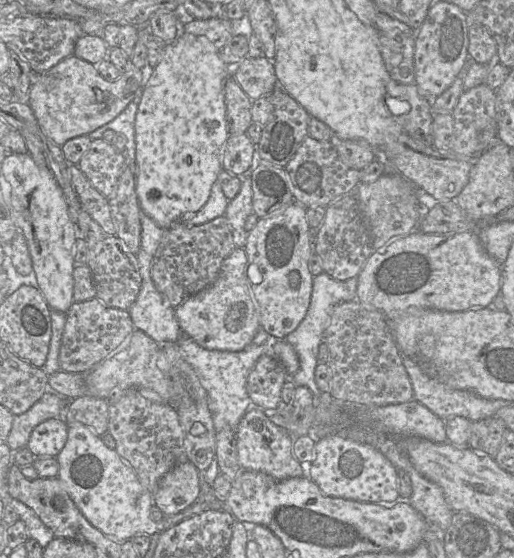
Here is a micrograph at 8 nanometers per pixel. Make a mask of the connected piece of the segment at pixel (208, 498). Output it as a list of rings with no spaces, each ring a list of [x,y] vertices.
[[[200,472],[199,482],[200,493],[197,500],[183,511],[173,516],[168,516],[161,522],[156,522],[158,527],[157,534],[160,534],[162,531],[169,529],[178,523],[208,510],[225,510],[225,500],[220,500],[212,490],[212,487],[206,483],[204,479],[204,472]]]

